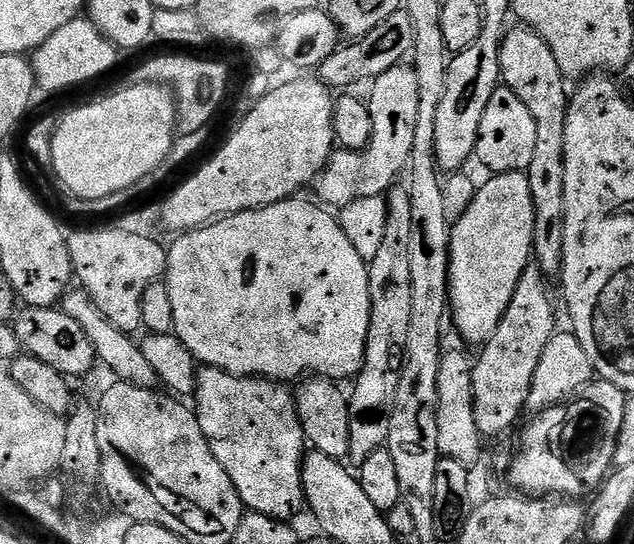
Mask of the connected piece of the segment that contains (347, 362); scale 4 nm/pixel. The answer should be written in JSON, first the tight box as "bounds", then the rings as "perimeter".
{"bounds":[164,199,372,383],"perimeter":[[[291,199],[288,201],[281,201],[275,205],[265,205],[263,209],[249,209],[243,213],[232,213],[229,217],[223,217],[217,221],[211,221],[209,225],[203,225],[200,229],[192,229],[183,232],[174,241],[174,246],[169,246],[166,255],[166,271],[164,280],[168,287],[168,295],[172,299],[172,319],[174,320],[174,328],[172,330],[175,337],[180,339],[180,343],[184,343],[184,347],[188,347],[188,351],[194,356],[195,362],[201,363],[203,366],[211,369],[222,369],[226,373],[235,373],[238,377],[264,377],[271,381],[279,383],[297,382],[299,379],[305,378],[307,375],[316,377],[324,377],[335,383],[349,382],[351,379],[357,377],[359,371],[362,369],[362,360],[366,358],[366,340],[370,334],[370,302],[372,300],[372,290],[370,287],[370,270],[368,268],[367,258],[358,254],[356,247],[348,239],[348,235],[344,233],[341,227],[339,218],[335,216],[329,208],[323,207],[321,204],[310,201],[298,201],[302,199]]]}

